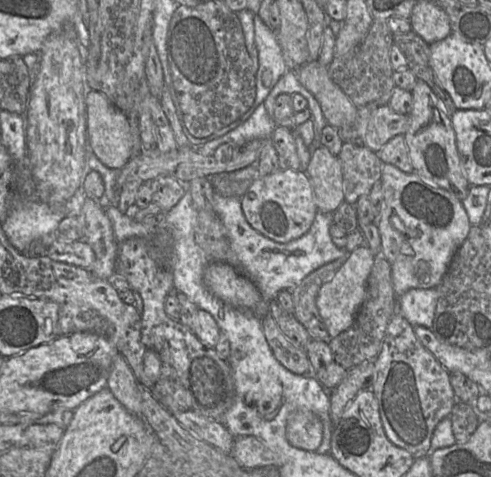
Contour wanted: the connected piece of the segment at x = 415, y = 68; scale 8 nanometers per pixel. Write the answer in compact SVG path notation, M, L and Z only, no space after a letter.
M413 31L393 34L393 41L405 55L407 68L414 73L416 78L426 82L450 112L456 110L452 98L440 86L430 65L430 44Z

